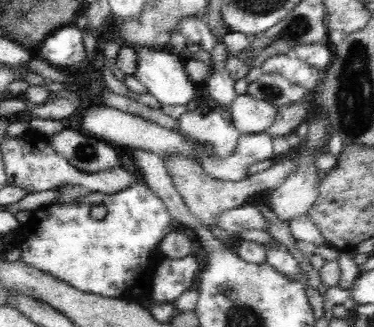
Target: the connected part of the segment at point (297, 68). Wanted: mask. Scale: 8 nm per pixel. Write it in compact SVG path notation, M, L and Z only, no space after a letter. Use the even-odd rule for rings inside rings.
M294 55L271 57L270 60L265 61L261 70L263 70L263 74L282 75L289 82L302 86L308 91L308 94L312 94L321 81L320 70L317 67Z

